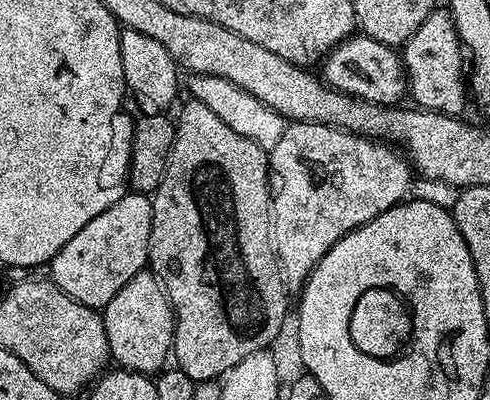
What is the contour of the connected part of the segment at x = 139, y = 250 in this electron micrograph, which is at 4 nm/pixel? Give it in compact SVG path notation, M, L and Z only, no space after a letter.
M127 191L120 195L112 205L105 207L101 215L89 219L61 251L49 262L50 280L56 287L65 291L77 303L96 311L102 311L133 279L133 275L144 272L149 262L149 239L151 238L151 224L153 223L153 207L151 197L145 193Z

